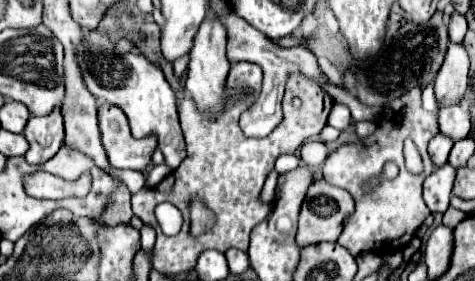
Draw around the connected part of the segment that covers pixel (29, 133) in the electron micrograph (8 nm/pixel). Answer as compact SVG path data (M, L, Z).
M60 110L42 118L32 116L24 128L24 136L30 144L24 158L30 164L40 164L50 160L64 144L64 120Z

